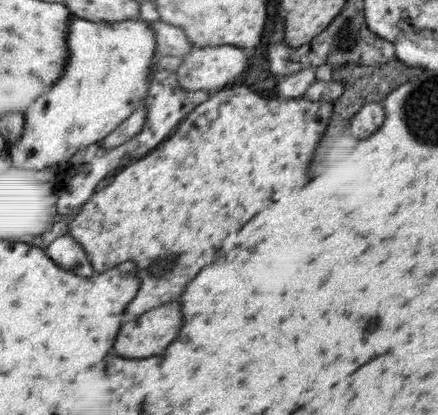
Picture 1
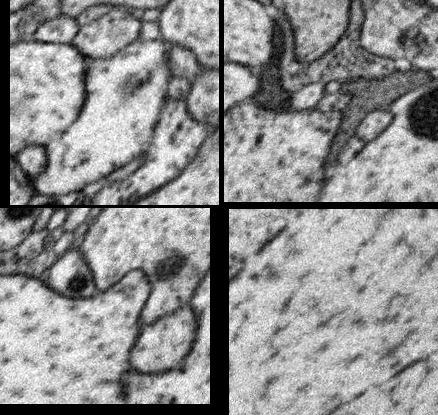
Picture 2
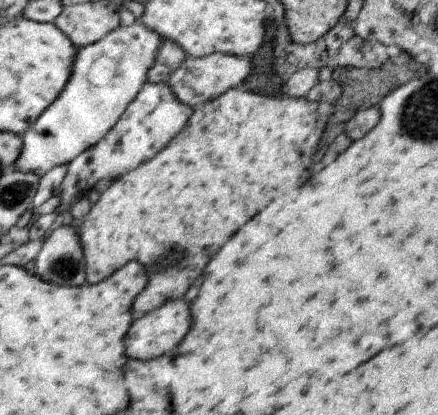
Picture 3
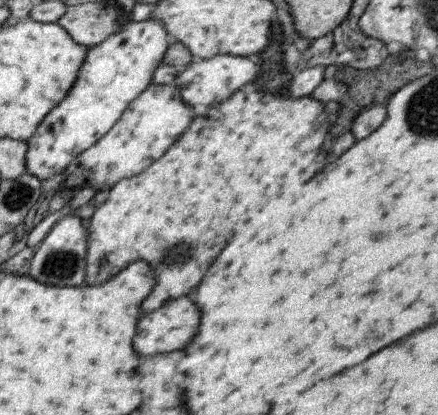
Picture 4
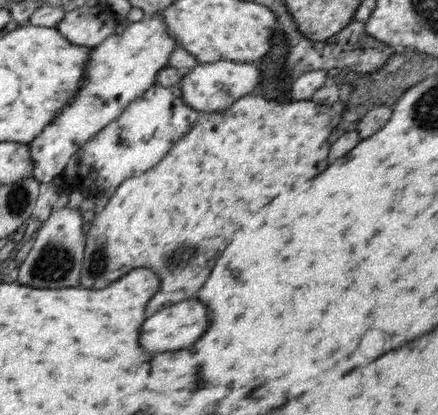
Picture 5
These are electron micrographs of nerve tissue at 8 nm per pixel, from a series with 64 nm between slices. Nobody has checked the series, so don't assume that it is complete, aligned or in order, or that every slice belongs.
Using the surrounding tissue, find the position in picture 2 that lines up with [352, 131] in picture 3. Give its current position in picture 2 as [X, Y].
[370, 132]

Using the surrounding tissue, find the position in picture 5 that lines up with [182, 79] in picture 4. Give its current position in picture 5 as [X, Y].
[178, 81]

